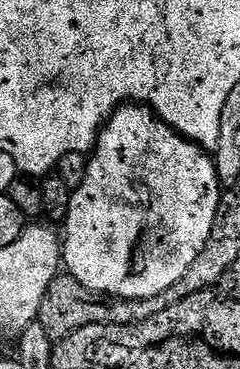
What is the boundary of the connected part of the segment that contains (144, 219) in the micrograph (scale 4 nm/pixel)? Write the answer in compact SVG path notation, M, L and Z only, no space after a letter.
M137 103L121 105L103 124L98 135L98 144L89 154L84 179L80 183L80 187L76 187L71 192L70 210L64 222L66 237L64 233L64 240L61 242L65 272L80 283L84 283L84 287L108 297L122 297L126 301L158 297L164 291L168 291L168 287L176 284L180 275L184 275L184 271L188 271L188 267L192 267L192 263L196 263L196 255L200 255L204 251L204 243L208 243L208 239L212 235L218 208L222 206L223 192L224 187L218 181L218 172L214 166L213 156L207 150L201 149L195 141L181 137L171 125L164 123L145 105Z

